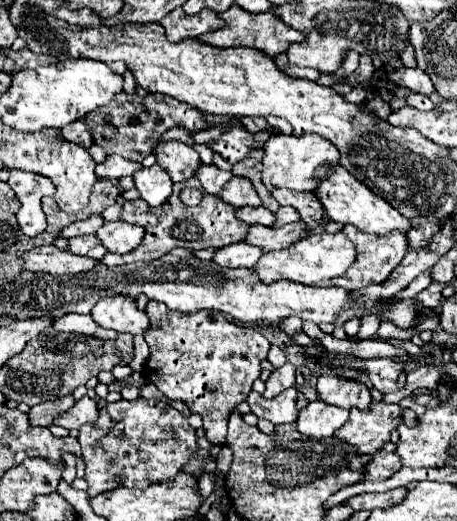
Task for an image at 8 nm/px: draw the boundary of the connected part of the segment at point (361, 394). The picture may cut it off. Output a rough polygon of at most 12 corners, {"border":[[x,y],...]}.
{"border":[[333,376],[317,380],[319,400],[345,410],[371,406],[369,388]]}

